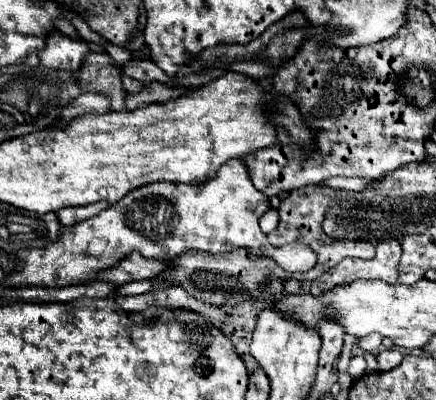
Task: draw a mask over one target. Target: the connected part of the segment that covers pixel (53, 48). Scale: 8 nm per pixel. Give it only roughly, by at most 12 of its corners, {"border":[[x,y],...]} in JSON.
{"border":[[61,33],[47,37],[41,65],[53,71],[79,71],[89,55],[85,41]]}

